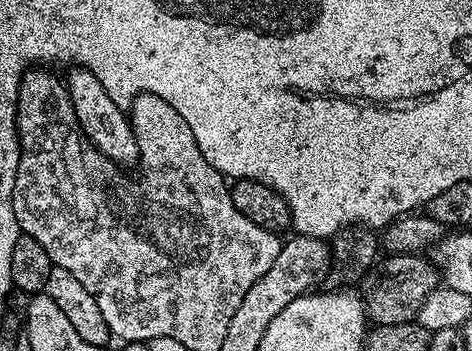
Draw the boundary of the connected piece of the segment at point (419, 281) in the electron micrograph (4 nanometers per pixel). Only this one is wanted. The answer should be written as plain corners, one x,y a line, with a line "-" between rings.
420,253
389,254
386,262
382,261
376,267
377,275
375,275
375,270
372,277
368,279
368,281
370,280
369,287
366,288
365,294
363,293
365,313
370,323
390,326
416,319
419,308
423,308
423,300
427,300
427,296
431,296
431,292
439,285
437,267
428,257
421,257
425,256

